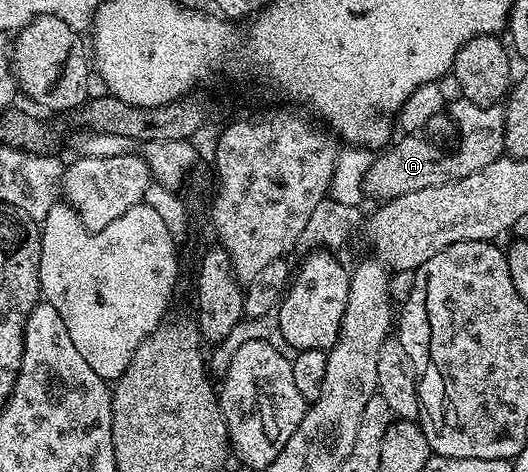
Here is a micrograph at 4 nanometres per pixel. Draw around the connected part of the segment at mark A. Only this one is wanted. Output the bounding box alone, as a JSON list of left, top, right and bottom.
[363,97,504,201]

